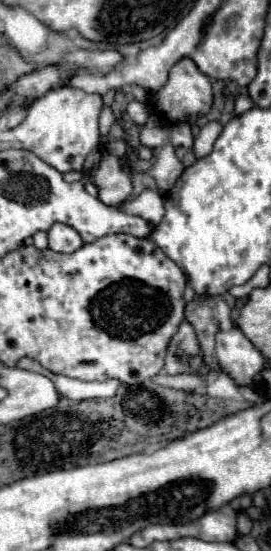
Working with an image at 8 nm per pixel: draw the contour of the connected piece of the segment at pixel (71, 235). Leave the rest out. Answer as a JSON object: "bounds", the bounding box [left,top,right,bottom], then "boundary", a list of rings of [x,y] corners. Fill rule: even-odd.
{"bounds":[47,223,83,253],"boundary":[[[55,223],[47,235],[49,235],[49,249],[59,253],[73,253],[83,245],[79,233],[65,223]]]}

